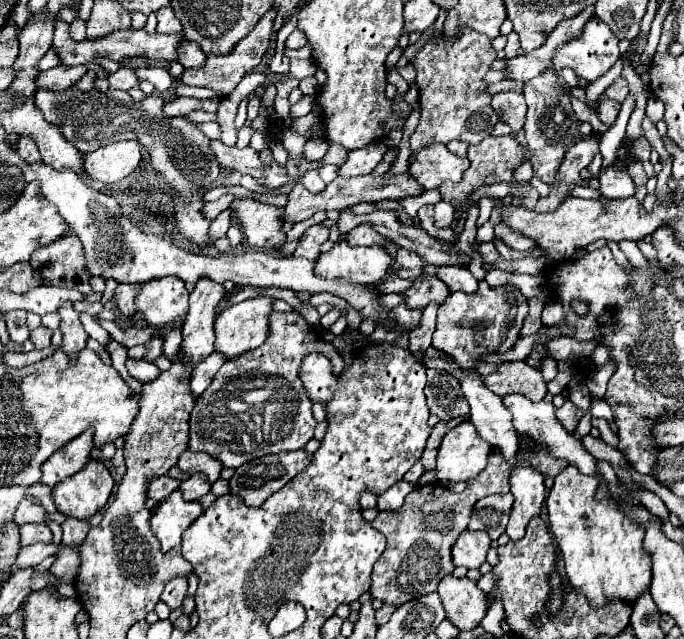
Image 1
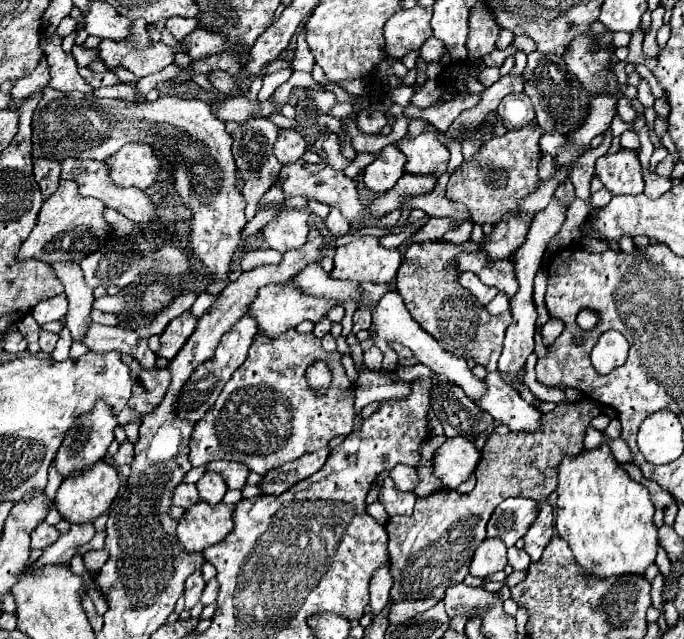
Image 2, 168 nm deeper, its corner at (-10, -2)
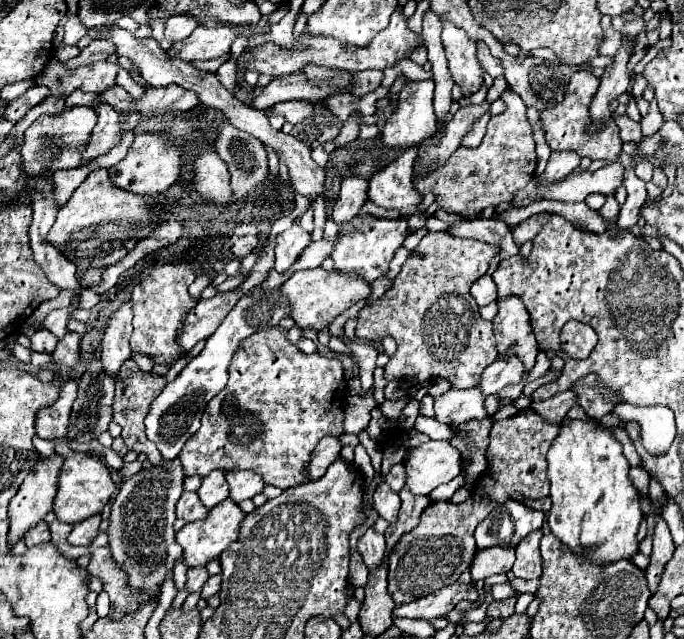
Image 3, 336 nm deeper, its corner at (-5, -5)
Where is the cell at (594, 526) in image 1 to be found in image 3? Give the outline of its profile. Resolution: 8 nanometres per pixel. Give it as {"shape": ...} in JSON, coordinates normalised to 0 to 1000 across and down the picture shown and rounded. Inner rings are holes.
{"shape":[[[836,656],[830,665],[819,665],[819,678],[801,703],[801,753],[807,797],[801,800],[804,831],[827,850],[836,862],[863,872],[868,881],[892,881],[904,875],[921,875],[933,865],[933,822],[942,809],[936,778],[921,753],[921,725],[909,709],[909,696],[895,674],[868,656]]]}

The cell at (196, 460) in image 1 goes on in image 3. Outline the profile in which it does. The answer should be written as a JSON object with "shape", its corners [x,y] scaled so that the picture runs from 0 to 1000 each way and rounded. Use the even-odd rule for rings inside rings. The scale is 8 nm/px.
{"shape":[[[336,737],[330,740],[330,750],[336,756],[336,781],[345,787],[357,781],[368,781],[386,765],[386,753],[371,737]]]}

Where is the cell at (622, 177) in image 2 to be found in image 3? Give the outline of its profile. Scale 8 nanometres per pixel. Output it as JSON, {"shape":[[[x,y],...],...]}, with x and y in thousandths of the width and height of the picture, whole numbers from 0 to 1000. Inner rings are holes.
{"shape":[[[863,108],[857,111],[842,111],[833,121],[833,130],[825,142],[825,158],[810,164],[807,171],[789,174],[789,192],[798,208],[798,221],[807,236],[839,236],[845,246],[860,246],[860,249],[883,249],[898,255],[904,239],[909,236],[909,221],[904,211],[904,196],[892,189],[886,199],[874,202],[874,208],[860,208],[863,196],[863,155],[868,152],[868,142],[874,142],[877,124],[865,117]]]}

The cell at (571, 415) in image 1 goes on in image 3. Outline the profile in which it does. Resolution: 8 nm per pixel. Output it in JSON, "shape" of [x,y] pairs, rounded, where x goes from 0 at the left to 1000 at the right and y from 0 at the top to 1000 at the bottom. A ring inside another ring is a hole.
{"shape":[[[763,640],[743,656],[722,659],[716,678],[713,740],[696,756],[690,778],[673,790],[658,784],[640,784],[623,793],[614,818],[599,834],[588,837],[576,862],[570,865],[567,890],[567,925],[579,947],[599,944],[632,925],[640,925],[664,909],[681,894],[696,862],[693,828],[696,822],[731,787],[743,784],[749,772],[763,772],[766,778],[792,781],[801,778],[798,750],[798,706],[816,681],[816,665],[804,665],[778,640]]]}

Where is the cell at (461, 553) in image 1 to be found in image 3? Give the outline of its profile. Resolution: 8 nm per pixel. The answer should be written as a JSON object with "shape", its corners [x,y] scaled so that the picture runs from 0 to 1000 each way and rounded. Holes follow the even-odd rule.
{"shape":[[[716,856],[696,865],[690,884],[690,909],[708,909],[725,897],[743,897],[751,884],[751,859],[749,856]]]}

